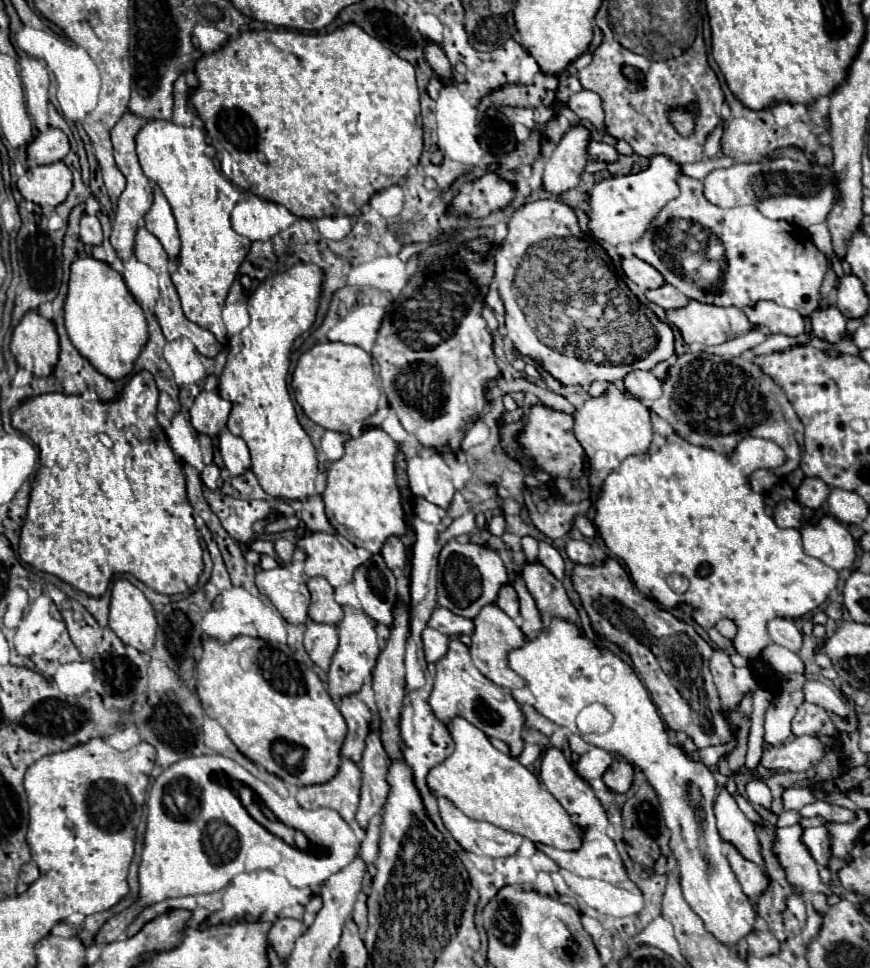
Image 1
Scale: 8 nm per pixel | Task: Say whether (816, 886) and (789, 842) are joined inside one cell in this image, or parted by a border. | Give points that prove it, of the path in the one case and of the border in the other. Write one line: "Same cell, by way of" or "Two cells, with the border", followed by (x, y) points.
Same cell, by way of (800, 876)

